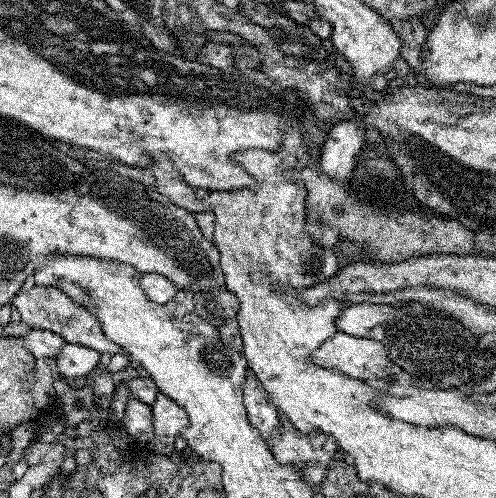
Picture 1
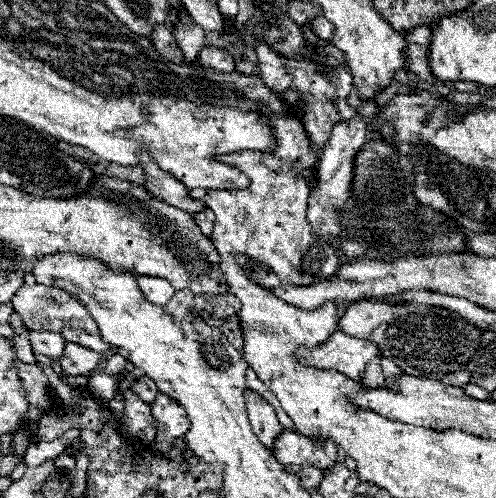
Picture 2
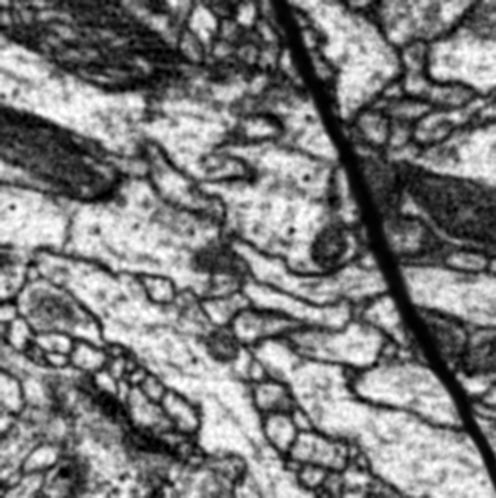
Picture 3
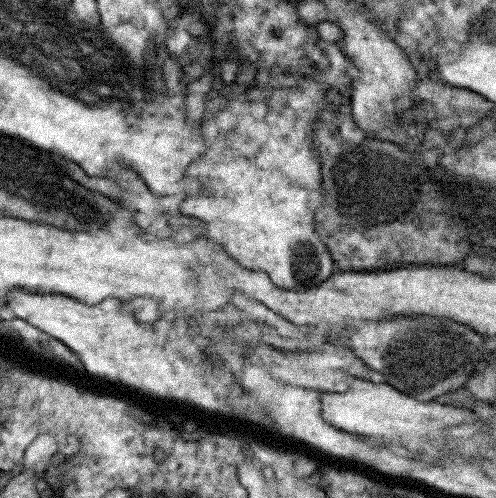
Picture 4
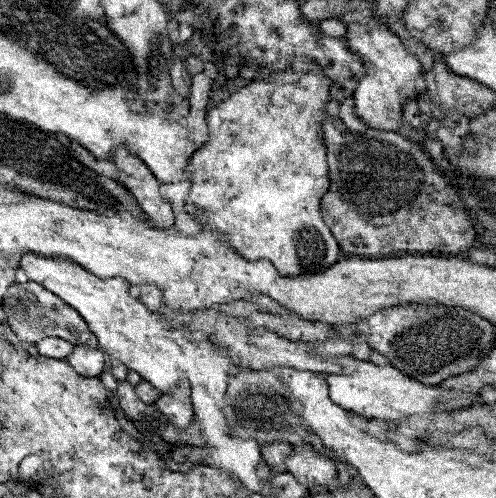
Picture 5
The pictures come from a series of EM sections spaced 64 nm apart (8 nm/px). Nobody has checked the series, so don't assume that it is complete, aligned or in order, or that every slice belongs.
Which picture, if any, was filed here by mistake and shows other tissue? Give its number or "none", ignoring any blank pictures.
none

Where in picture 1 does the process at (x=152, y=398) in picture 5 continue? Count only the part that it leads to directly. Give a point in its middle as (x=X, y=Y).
(x=142, y=389)

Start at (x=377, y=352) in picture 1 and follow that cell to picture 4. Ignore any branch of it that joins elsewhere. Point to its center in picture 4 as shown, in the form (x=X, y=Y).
(x=328, y=368)

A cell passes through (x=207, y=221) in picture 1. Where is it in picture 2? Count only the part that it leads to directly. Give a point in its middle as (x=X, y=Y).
(x=206, y=220)

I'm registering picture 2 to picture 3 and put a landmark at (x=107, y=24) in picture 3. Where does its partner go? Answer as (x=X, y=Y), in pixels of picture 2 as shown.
(x=95, y=30)

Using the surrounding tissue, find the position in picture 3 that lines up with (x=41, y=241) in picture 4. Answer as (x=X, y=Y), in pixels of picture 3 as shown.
(x=62, y=210)

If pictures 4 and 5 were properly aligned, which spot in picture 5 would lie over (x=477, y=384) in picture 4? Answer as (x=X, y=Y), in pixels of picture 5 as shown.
(x=484, y=368)

